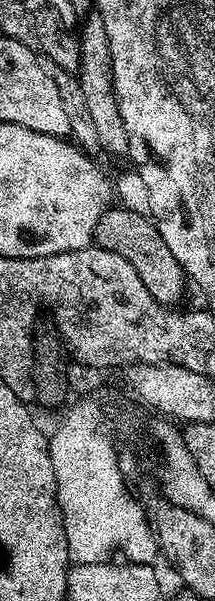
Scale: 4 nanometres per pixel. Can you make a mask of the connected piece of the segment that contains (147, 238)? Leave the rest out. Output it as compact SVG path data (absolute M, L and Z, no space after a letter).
M111 208L100 216L96 224L94 242L108 252L116 252L116 256L124 256L136 272L140 272L140 280L144 280L144 288L152 292L152 296L160 305L167 308L178 304L182 298L182 289L188 286L176 256L164 244L164 236L160 236L157 225L147 215L137 214L131 210Z

